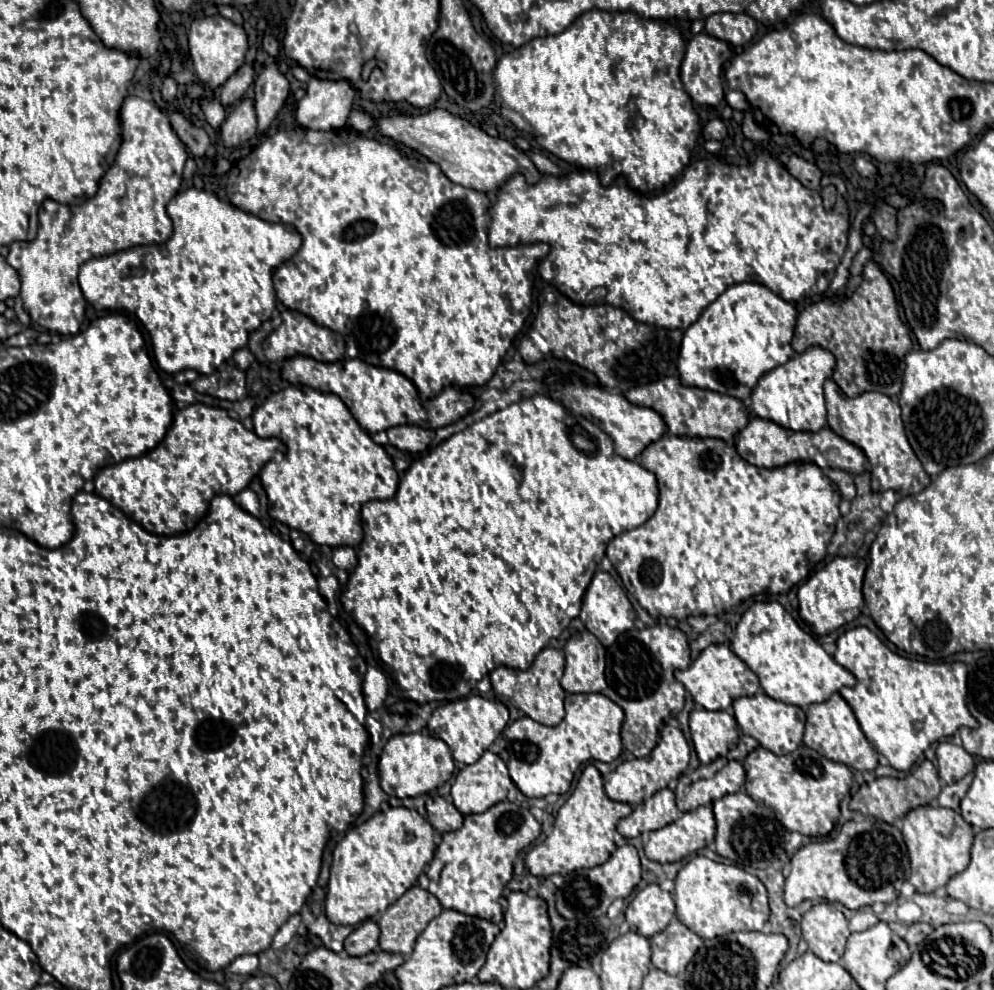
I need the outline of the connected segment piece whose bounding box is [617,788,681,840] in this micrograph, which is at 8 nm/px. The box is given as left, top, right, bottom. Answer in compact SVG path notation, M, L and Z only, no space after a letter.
M663 788L661 792L655 792L649 800L637 805L629 816L620 820L617 832L629 840L641 836L642 833L659 830L679 816L681 812L675 806L675 794L669 788Z

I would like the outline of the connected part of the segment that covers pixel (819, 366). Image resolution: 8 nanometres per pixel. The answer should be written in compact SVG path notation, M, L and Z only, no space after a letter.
M811 346L795 354L785 364L765 372L751 392L751 410L763 420L771 420L789 430L817 432L827 426L827 410L823 398L823 382L833 374L835 358L827 348Z

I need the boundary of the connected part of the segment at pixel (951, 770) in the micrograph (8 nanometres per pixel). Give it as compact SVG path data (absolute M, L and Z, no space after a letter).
M941 742L937 746L937 762L939 762L939 778L945 784L961 780L975 768L973 756L967 754L963 746L957 746L953 742Z

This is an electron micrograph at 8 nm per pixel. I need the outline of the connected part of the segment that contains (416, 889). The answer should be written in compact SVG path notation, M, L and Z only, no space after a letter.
M415 884L413 888L409 888L395 904L391 904L379 918L379 928L381 928L381 934L379 934L379 948L383 952L393 952L393 954L401 954L401 956L409 956L413 952L413 946L415 946L415 940L417 936L425 930L425 926L441 914L441 904L439 900L423 890L419 884Z

